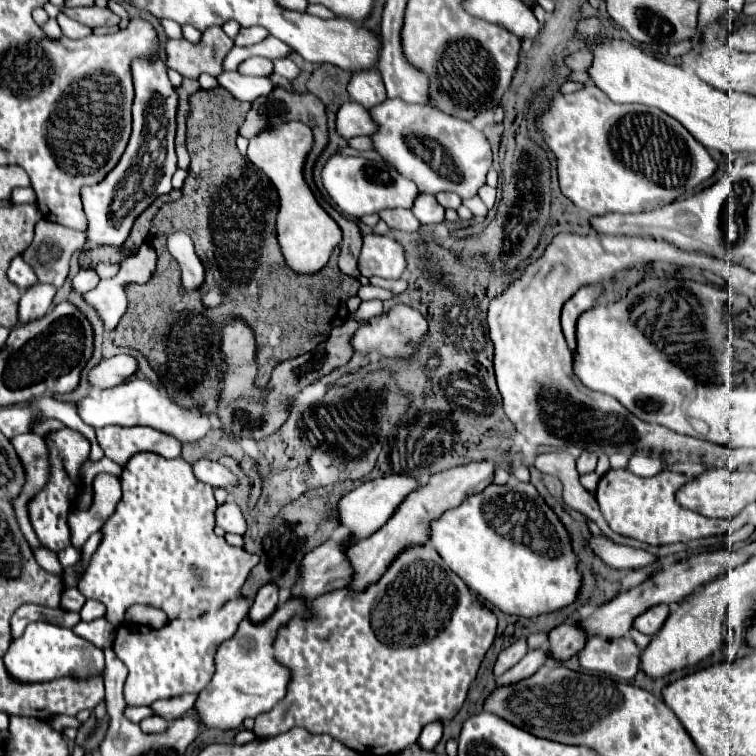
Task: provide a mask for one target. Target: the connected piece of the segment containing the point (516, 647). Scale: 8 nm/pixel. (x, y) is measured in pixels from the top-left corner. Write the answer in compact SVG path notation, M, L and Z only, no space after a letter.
M519 639L519 641L515 641L511 647L503 649L503 651L499 653L497 661L495 661L493 675L495 675L495 677L503 675L507 669L511 669L515 663L519 663L525 653L527 653L527 643L525 643L525 639Z

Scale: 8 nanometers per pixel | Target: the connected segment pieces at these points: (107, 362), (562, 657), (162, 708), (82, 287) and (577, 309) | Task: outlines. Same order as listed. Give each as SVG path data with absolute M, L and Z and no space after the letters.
M115 355L111 359L101 359L89 373L87 381L91 387L109 389L123 383L129 375L137 371L137 363L129 355Z
M559 625L549 631L547 655L555 661L567 661L585 647L585 633L577 625Z
M197 695L173 697L171 701L163 701L163 699L159 699L159 701L151 703L151 709L153 709L155 715L163 717L165 721L175 721L175 719L183 717L183 715L191 709L191 705L195 703L195 697L197 697Z
M81 269L81 271L71 279L73 291L75 291L75 293L81 293L81 295L85 295L85 293L91 291L91 289L95 289L97 283L99 283L99 277L97 277L97 273L91 271L91 269Z
M587 285L581 287L565 305L563 305L563 313L561 313L561 327L563 327L563 335L567 339L569 349L575 349L575 321L577 317L591 309L599 297L599 291L609 291L609 287L599 287L599 285Z

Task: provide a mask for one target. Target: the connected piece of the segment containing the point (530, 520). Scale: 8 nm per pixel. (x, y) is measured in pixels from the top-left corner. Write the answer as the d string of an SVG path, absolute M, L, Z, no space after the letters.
M509 481L507 485L491 483L483 493L471 495L463 505L449 509L431 525L431 545L441 553L443 561L467 583L471 591L509 615L537 617L559 611L577 601L581 589L579 559L571 547L571 535L545 503L533 483Z

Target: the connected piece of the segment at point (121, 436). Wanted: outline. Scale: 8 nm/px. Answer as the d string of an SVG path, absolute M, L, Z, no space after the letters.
M103 427L97 429L97 443L99 447L105 451L105 457L109 457L111 461L115 461L117 465L123 467L133 455L137 453L157 453L165 459L175 459L181 453L181 445L179 441L173 441L173 437L167 437L165 433L157 433L155 429L147 429L147 427Z

